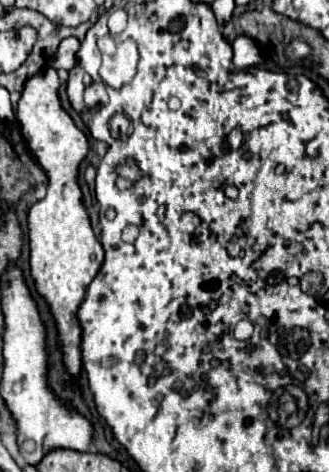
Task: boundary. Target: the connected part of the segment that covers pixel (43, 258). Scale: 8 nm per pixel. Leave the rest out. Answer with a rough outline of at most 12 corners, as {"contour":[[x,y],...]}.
{"contour":[[54,68],[26,82],[16,120],[48,176],[28,212],[30,270],[78,376],[78,306],[104,262],[82,206],[88,138]]}

